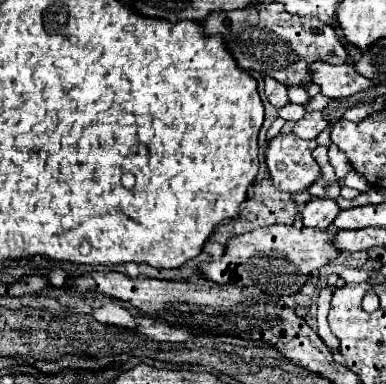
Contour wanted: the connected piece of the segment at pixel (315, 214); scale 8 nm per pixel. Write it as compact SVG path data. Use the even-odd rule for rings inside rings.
M313 197L303 213L301 213L301 219L303 219L303 225L305 227L311 227L311 229L327 229L333 219L337 217L341 209L337 207L337 203L333 199L327 199L327 197Z

